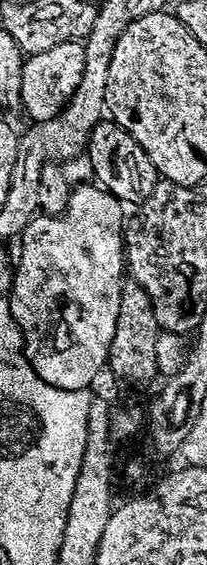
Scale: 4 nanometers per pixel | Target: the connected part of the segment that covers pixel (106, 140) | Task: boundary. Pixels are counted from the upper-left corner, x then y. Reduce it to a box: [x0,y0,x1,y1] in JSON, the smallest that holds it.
[85,120,159,204]

